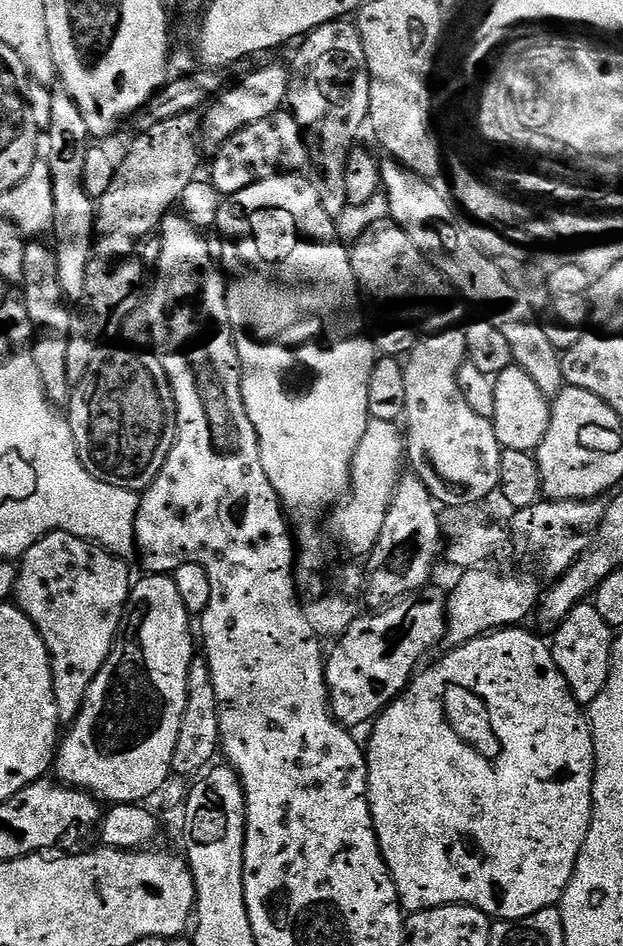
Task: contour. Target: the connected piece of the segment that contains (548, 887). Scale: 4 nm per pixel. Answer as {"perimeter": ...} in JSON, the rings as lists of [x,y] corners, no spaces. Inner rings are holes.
{"perimeter":[[[524,626],[501,628],[498,632],[489,632],[486,636],[479,636],[470,642],[453,647],[451,649],[452,653],[450,653],[449,656],[442,657],[433,668],[426,669],[427,667],[425,667],[423,671],[409,683],[408,687],[376,717],[374,723],[371,725],[370,731],[372,731],[372,737],[369,738],[368,744],[366,740],[366,755],[368,757],[368,805],[370,806],[370,814],[374,822],[374,830],[378,838],[380,853],[386,862],[388,872],[392,875],[392,881],[396,887],[398,898],[400,899],[401,909],[403,909],[405,913],[425,912],[428,908],[441,908],[447,904],[468,904],[472,908],[477,908],[479,912],[486,913],[486,915],[496,922],[502,920],[521,920],[530,914],[538,914],[538,910],[557,907],[560,899],[564,897],[564,891],[570,882],[570,878],[574,874],[574,866],[578,862],[578,854],[586,842],[586,834],[592,825],[592,779],[596,773],[596,747],[592,741],[592,727],[588,725],[588,717],[585,709],[574,698],[574,694],[570,690],[570,686],[566,682],[562,670],[558,670],[558,666],[552,657],[551,647],[549,647],[545,641],[543,644],[534,633],[527,632],[526,629],[527,627]]]}

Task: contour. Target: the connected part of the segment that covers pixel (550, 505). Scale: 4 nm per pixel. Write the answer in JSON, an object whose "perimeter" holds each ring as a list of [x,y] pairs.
{"perimeter":[[[541,499],[539,504],[515,509],[516,521],[510,524],[516,532],[533,548],[540,552],[540,568],[548,582],[555,582],[571,570],[583,552],[594,542],[602,526],[606,504],[603,499],[595,500],[550,500]]]}

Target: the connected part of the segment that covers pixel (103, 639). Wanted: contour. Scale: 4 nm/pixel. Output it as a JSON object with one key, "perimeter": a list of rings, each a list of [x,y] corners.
{"perimeter":[[[51,532],[46,534],[38,542],[34,542],[34,546],[30,546],[30,550],[26,550],[26,554],[20,557],[18,567],[16,569],[16,591],[14,593],[14,603],[21,612],[27,614],[30,622],[38,630],[38,634],[42,638],[42,642],[48,647],[48,656],[52,660],[52,685],[54,686],[54,702],[58,706],[58,718],[61,725],[71,725],[76,716],[80,712],[82,702],[86,698],[86,690],[90,690],[90,682],[94,682],[94,678],[98,674],[98,670],[102,670],[102,666],[106,662],[106,658],[112,652],[112,645],[116,643],[116,637],[120,635],[121,627],[124,623],[124,610],[128,606],[128,594],[130,591],[130,579],[128,580],[129,565],[120,557],[112,555],[106,549],[98,544],[92,543],[91,540],[83,540],[77,536],[72,536],[69,532]]]}

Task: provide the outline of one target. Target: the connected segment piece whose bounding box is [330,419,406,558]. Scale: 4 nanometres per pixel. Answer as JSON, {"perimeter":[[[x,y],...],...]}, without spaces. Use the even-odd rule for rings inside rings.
{"perimeter":[[[369,419],[366,434],[362,434],[362,442],[358,442],[358,450],[354,454],[352,487],[348,489],[346,499],[330,512],[333,534],[360,558],[367,557],[374,550],[382,534],[392,496],[396,493],[396,483],[406,468],[406,436],[398,429],[396,424]]]}

